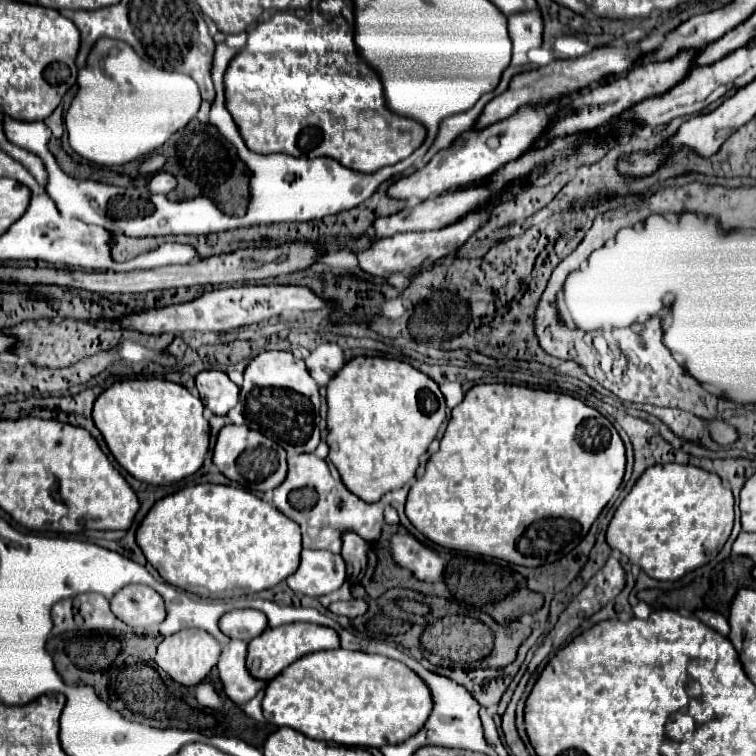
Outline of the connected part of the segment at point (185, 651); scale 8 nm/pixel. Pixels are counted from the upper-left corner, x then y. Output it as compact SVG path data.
M181 629L161 641L161 645L157 647L155 663L177 683L191 687L201 683L211 673L211 669L219 661L219 655L221 655L221 645L211 633L203 629Z

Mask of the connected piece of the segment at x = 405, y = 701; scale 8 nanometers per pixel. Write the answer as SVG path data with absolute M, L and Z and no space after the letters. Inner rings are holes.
M317 651L301 657L269 681L263 715L279 727L293 727L319 741L343 745L397 745L423 729L433 711L433 695L405 663L363 651Z

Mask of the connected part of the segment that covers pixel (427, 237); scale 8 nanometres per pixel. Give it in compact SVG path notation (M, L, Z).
M477 211L477 213L469 213L465 219L439 229L439 231L425 231L425 233L397 233L393 237L385 237L379 239L373 247L365 249L363 253L357 255L359 259L359 267L373 275L373 277L383 277L387 279L391 273L395 271L407 271L407 269L421 269L423 265L431 265L437 259L455 253L479 227L483 221L487 221L489 211Z

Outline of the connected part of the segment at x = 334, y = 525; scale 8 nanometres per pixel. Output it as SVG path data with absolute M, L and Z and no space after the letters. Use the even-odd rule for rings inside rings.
M315 453L289 457L289 473L287 479L273 491L273 505L289 519L301 525L305 549L325 549L331 553L339 553L343 535L349 531L357 533L365 541L379 541L383 533L383 523L385 523L383 503L361 501L351 491L349 493L345 491L345 495L341 495L341 491L335 489L335 479L331 477L327 461L319 459ZM305 499L315 499L315 501L305 503Z

